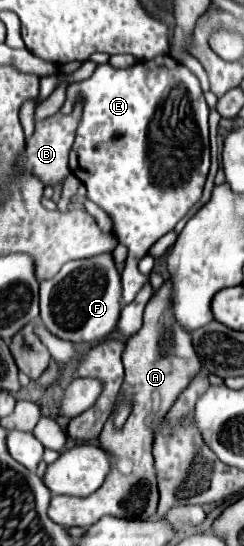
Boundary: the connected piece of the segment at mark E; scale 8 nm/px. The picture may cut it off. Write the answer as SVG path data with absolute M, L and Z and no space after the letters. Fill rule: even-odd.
M172 56L142 60L126 70L116 70L110 64L100 64L88 80L68 86L66 102L60 112L70 114L78 96L84 98L84 114L80 118L76 140L69 153L69 167L72 174L88 188L88 198L112 218L118 242L128 248L128 258L122 272L122 304L130 304L134 296L150 282L148 276L138 272L140 258L148 254L158 238L174 230L176 222L202 196L202 188L210 168L210 108L204 100L198 78L188 68L178 64Z

